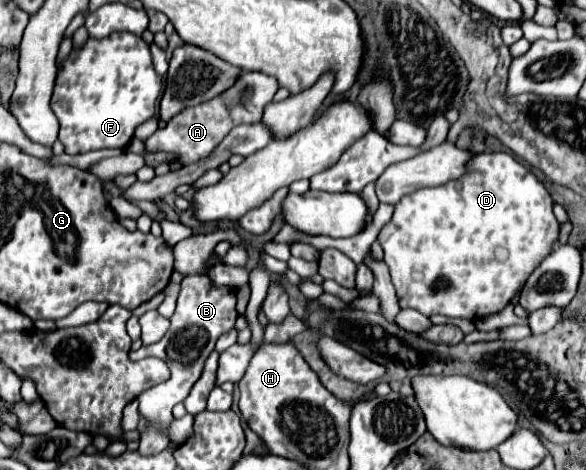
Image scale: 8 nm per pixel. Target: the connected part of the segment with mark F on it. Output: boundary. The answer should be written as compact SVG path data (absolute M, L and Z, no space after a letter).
M117 32L103 40L87 40L81 50L73 50L57 72L51 108L59 121L59 141L70 155L85 154L101 148L127 148L139 124L155 114L155 102L161 92L161 78L153 70L149 46L141 36Z

